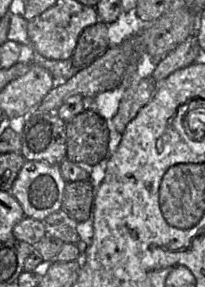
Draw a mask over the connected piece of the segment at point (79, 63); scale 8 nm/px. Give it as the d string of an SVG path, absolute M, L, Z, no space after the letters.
M98 21L89 26L79 36L71 57L73 66L83 69L108 49L108 24Z

